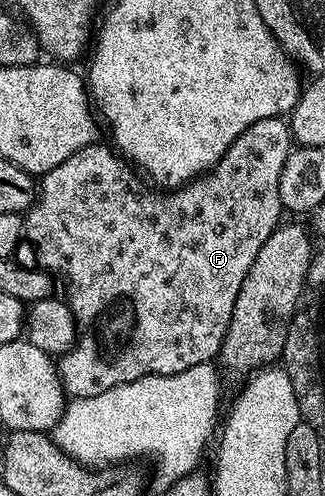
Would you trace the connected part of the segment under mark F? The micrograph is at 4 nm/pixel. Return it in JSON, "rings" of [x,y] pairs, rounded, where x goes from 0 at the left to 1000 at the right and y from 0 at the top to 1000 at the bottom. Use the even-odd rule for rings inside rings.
{"rings":[[[877,236],[794,242],[711,290],[702,306],[689,306],[689,315],[655,343],[520,387],[489,387],[474,379],[446,383],[437,377],[440,361],[415,349],[403,329],[335,292],[326,292],[329,296],[302,292],[280,290],[258,296],[246,306],[209,315],[197,331],[172,331],[172,339],[126,353],[111,405],[74,431],[74,480],[83,490],[95,488],[105,494],[105,512],[117,518],[114,534],[166,556],[191,550],[191,560],[203,567],[200,607],[215,611],[215,627],[228,633],[231,649],[243,659],[265,663],[268,657],[277,663],[277,681],[289,688],[289,714],[265,714],[262,688],[243,685],[206,714],[188,716],[175,732],[178,756],[191,762],[191,782],[218,804],[280,802],[332,790],[332,782],[357,782],[357,774],[431,766],[458,754],[492,758],[551,754],[578,742],[603,742],[603,734],[655,732],[674,720],[683,688],[695,683],[708,659],[714,629],[726,621],[726,597],[738,597],[738,581],[763,556],[763,540],[775,540],[788,512],[800,508],[800,500],[812,500],[812,484],[825,484],[871,446],[862,347],[874,339],[874,323],[886,323],[898,300],[898,272],[895,248]]]}

